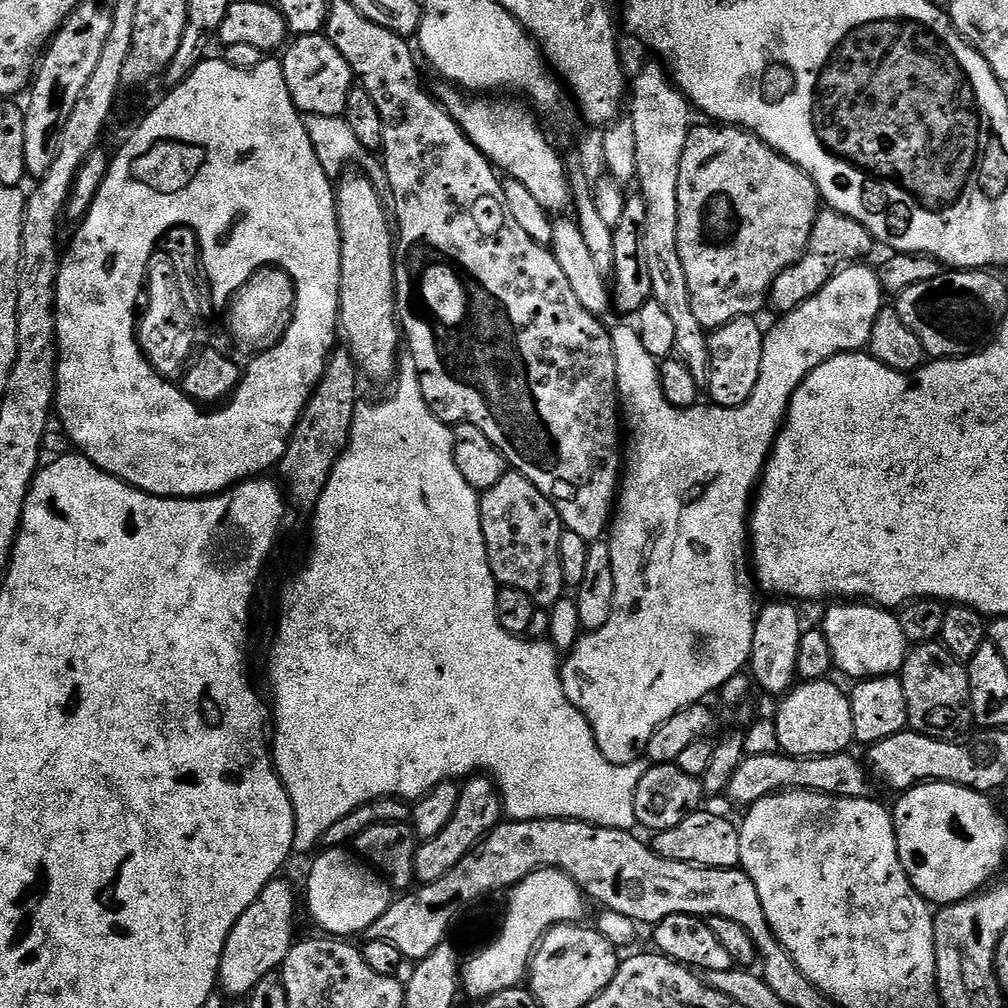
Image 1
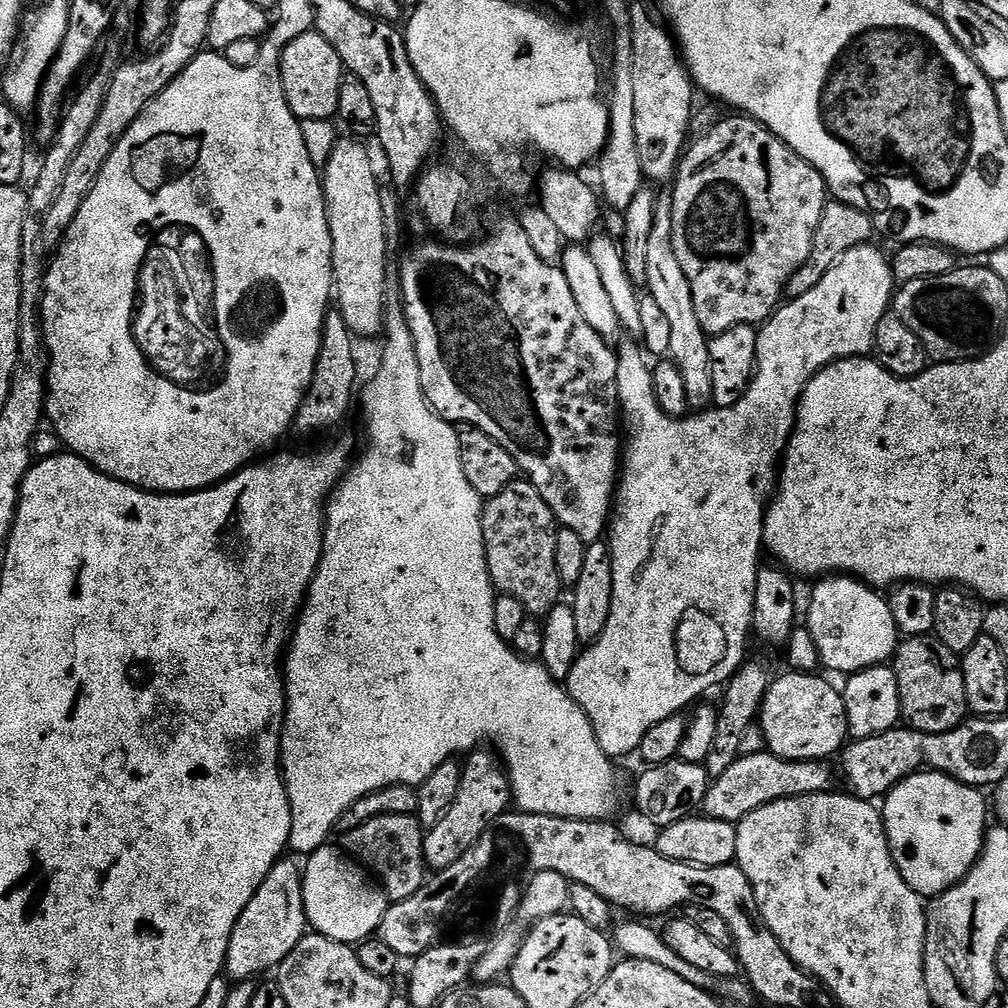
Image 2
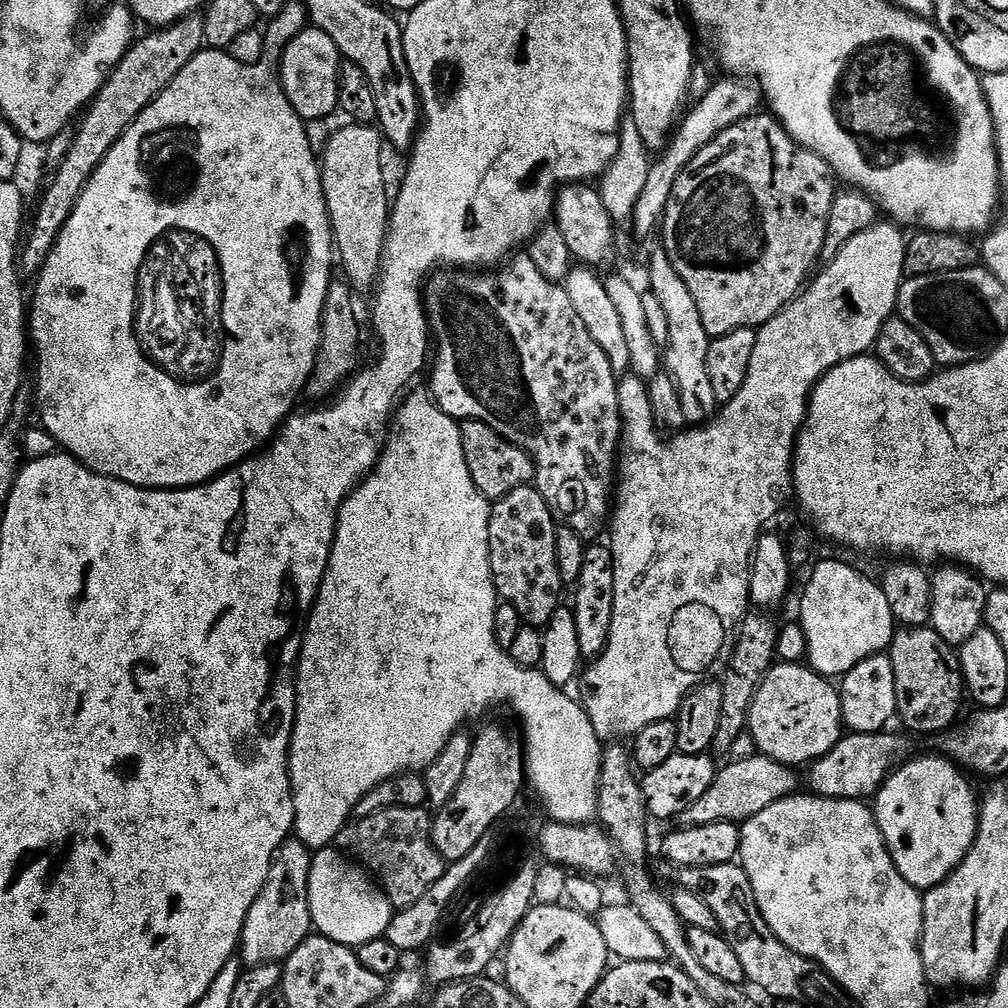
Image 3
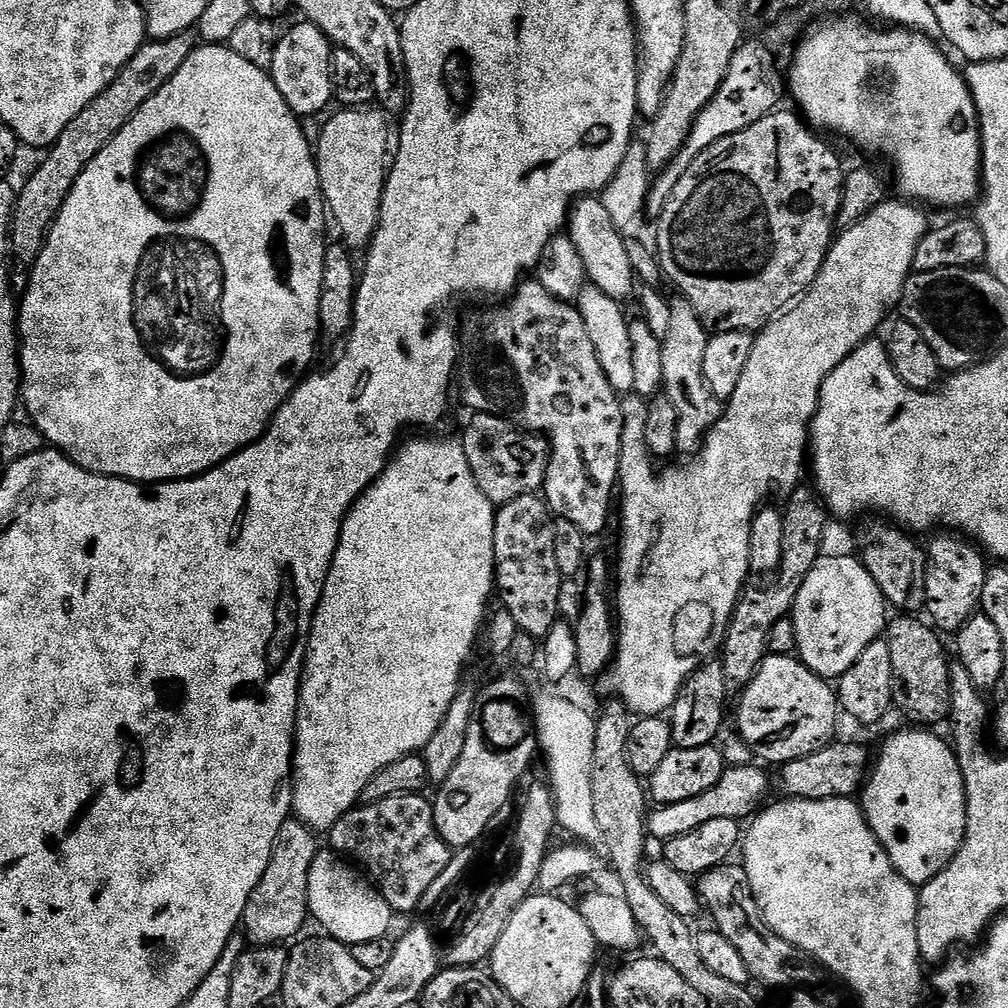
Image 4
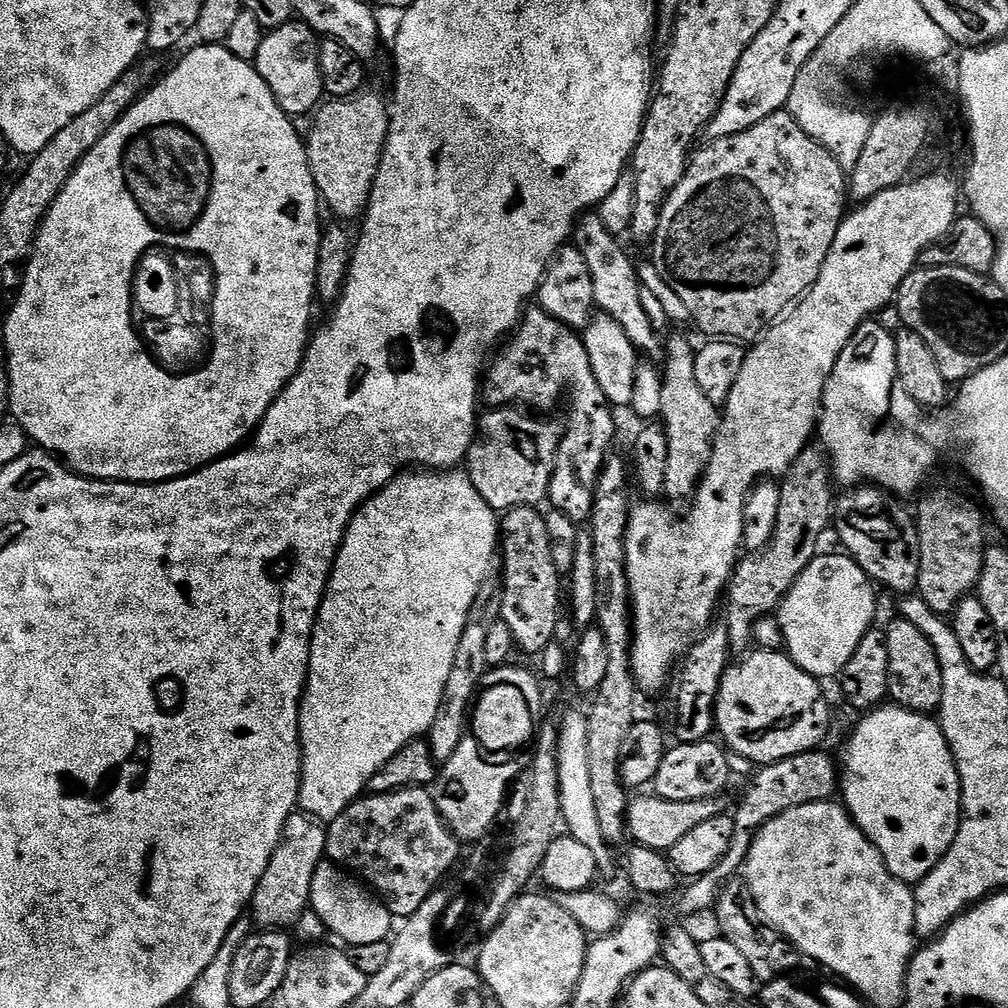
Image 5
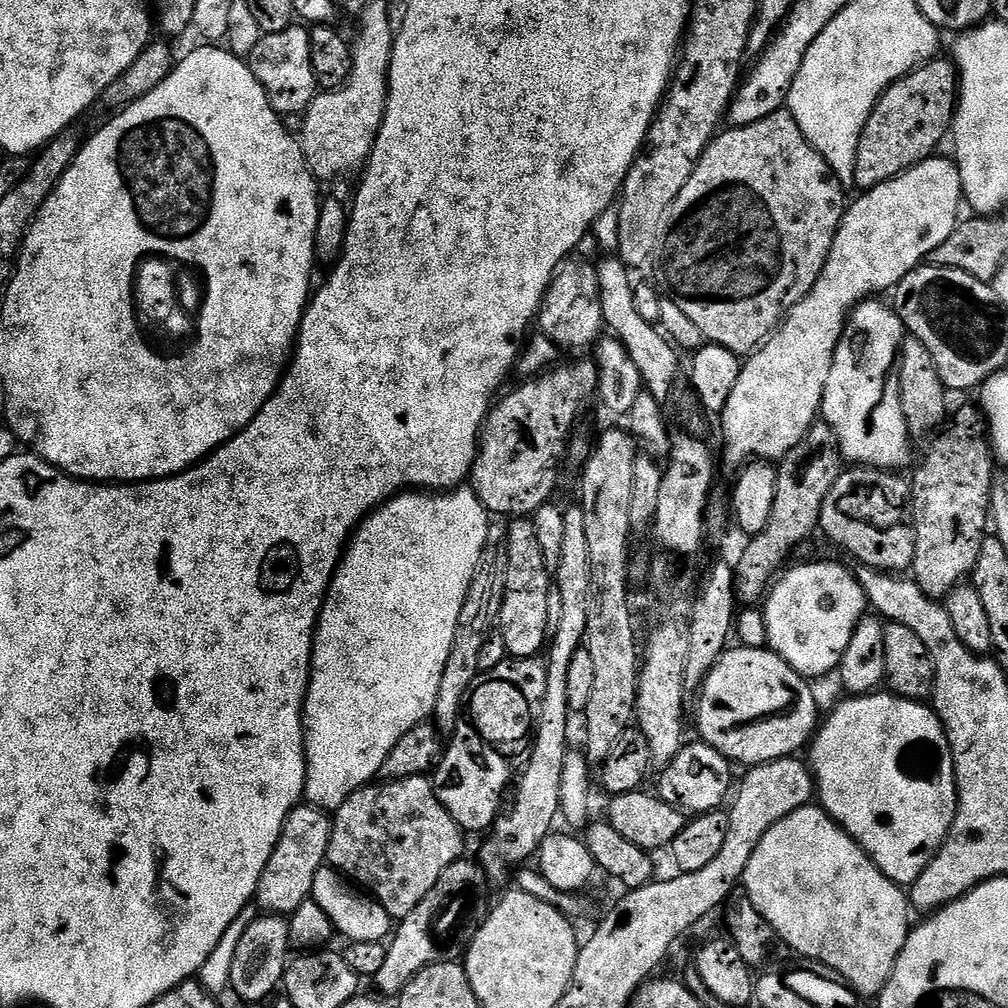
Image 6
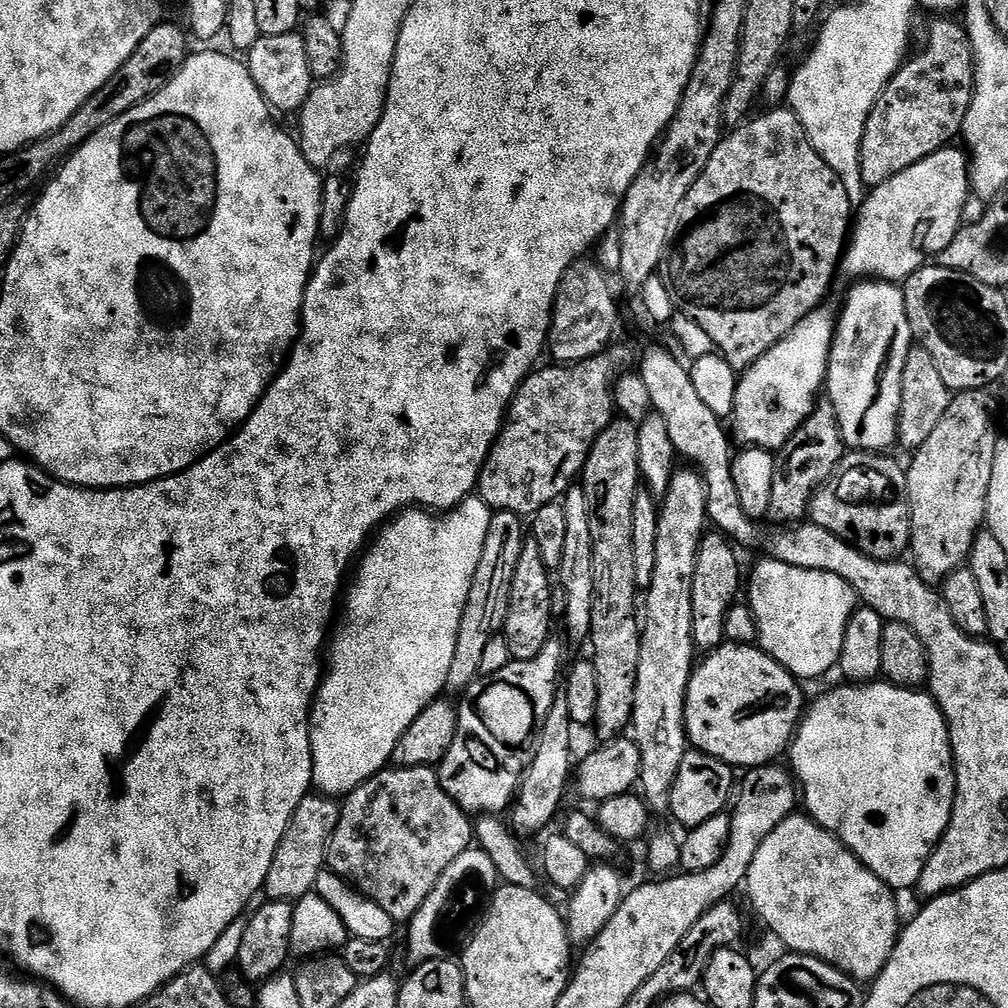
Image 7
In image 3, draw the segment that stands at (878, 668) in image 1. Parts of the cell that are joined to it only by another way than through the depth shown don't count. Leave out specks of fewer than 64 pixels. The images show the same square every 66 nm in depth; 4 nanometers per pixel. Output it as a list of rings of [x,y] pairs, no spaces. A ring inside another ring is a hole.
[[[824,560],[813,570],[800,600],[798,622],[806,634],[807,663],[825,678],[842,678],[858,662],[887,653],[898,631],[879,583],[840,560]]]

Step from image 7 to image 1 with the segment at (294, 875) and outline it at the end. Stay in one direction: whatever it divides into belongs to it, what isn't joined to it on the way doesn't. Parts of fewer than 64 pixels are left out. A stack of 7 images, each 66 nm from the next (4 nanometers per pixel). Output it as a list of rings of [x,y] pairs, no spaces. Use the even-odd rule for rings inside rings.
[[[277,878],[269,882],[250,902],[246,914],[234,922],[234,930],[230,930],[230,938],[226,938],[226,946],[220,955],[219,987],[224,988],[223,995],[251,996],[254,986],[262,982],[262,978],[273,975],[283,965],[286,954],[291,950],[296,933],[296,892],[284,881]]]

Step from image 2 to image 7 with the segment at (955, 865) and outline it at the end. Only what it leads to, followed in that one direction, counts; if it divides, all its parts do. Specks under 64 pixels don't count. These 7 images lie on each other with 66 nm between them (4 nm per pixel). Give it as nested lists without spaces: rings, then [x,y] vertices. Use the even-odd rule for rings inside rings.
[[[844,682],[841,688],[836,688],[833,692],[828,692],[825,696],[820,696],[816,701],[807,705],[806,711],[801,719],[799,728],[796,729],[795,736],[792,737],[790,745],[790,771],[796,777],[799,795],[802,797],[802,808],[811,819],[817,824],[822,825],[827,832],[833,836],[839,836],[840,840],[847,848],[860,859],[864,865],[873,872],[878,879],[888,885],[893,890],[899,888],[915,889],[918,878],[930,858],[930,854],[936,848],[936,843],[944,836],[948,829],[948,823],[952,817],[952,807],[956,797],[955,787],[950,784],[950,768],[952,764],[952,743],[948,737],[948,724],[944,717],[939,715],[935,707],[930,706],[927,699],[908,700],[909,693],[900,688],[897,684],[881,683],[881,688],[872,688],[868,682]],[[904,764],[921,764],[922,767],[928,768],[928,788],[907,788],[904,785]]]

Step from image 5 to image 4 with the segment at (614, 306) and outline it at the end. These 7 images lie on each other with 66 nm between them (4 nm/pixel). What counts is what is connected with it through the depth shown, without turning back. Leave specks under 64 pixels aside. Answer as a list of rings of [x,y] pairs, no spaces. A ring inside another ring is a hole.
[[[590,195],[576,201],[568,213],[566,234],[570,242],[574,242],[574,247],[578,249],[582,266],[586,266],[588,284],[609,296],[611,300],[624,302],[624,299],[631,294],[632,282],[634,283],[634,275],[624,245],[625,237],[621,229],[614,226],[610,214],[606,211],[606,206],[602,206],[599,198]]]

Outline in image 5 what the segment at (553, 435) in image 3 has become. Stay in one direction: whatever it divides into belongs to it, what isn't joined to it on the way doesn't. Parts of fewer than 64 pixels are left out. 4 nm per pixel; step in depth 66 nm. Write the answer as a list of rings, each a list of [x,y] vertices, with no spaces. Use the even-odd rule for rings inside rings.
[[[532,307],[521,316],[520,323],[516,325],[507,343],[491,357],[482,380],[482,396],[485,401],[489,400],[492,408],[516,405],[535,410],[540,414],[548,414],[544,412],[550,411],[568,392],[568,428],[566,424],[566,431],[560,438],[560,449],[556,455],[556,465],[546,500],[549,505],[552,503],[551,507],[555,511],[566,514],[566,518],[588,522],[592,519],[592,507],[600,472],[613,451],[612,439],[616,436],[616,420],[612,417],[614,409],[608,403],[606,394],[602,394],[602,389],[598,387],[598,378],[594,378],[594,370],[590,370],[590,354],[586,354],[581,333],[558,322],[553,316],[546,314],[543,308]]]

